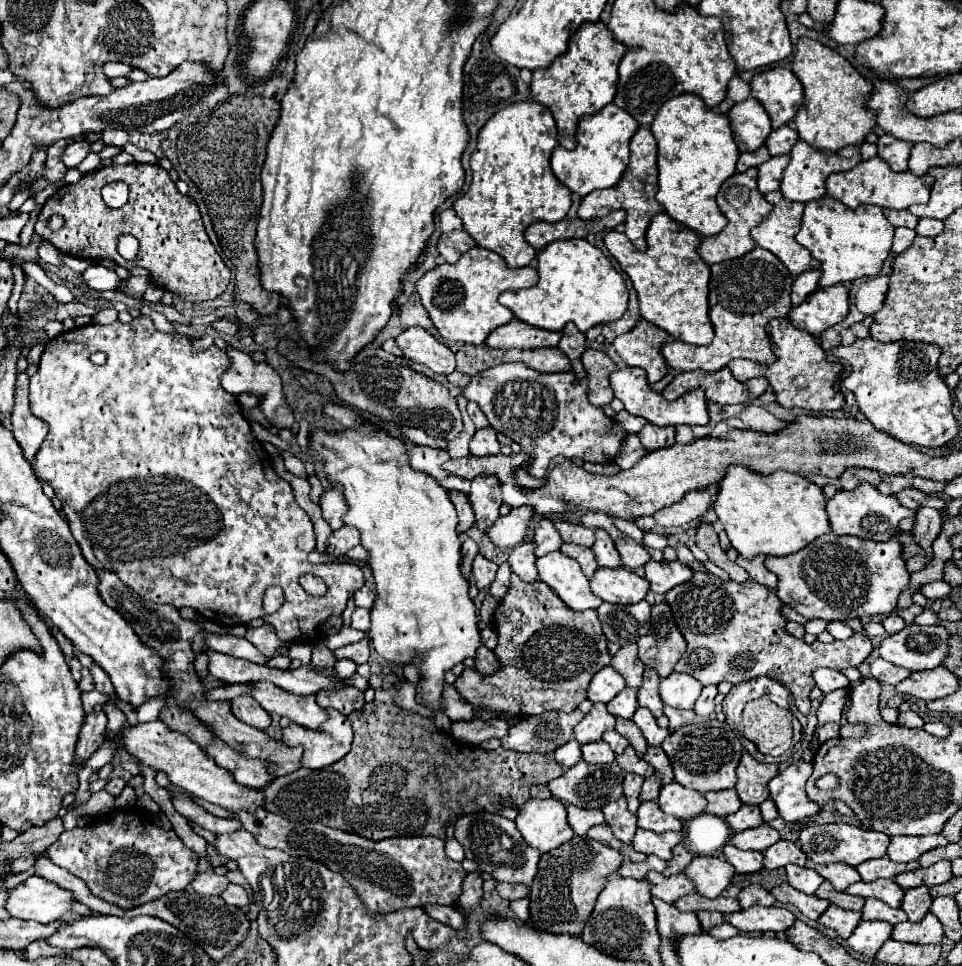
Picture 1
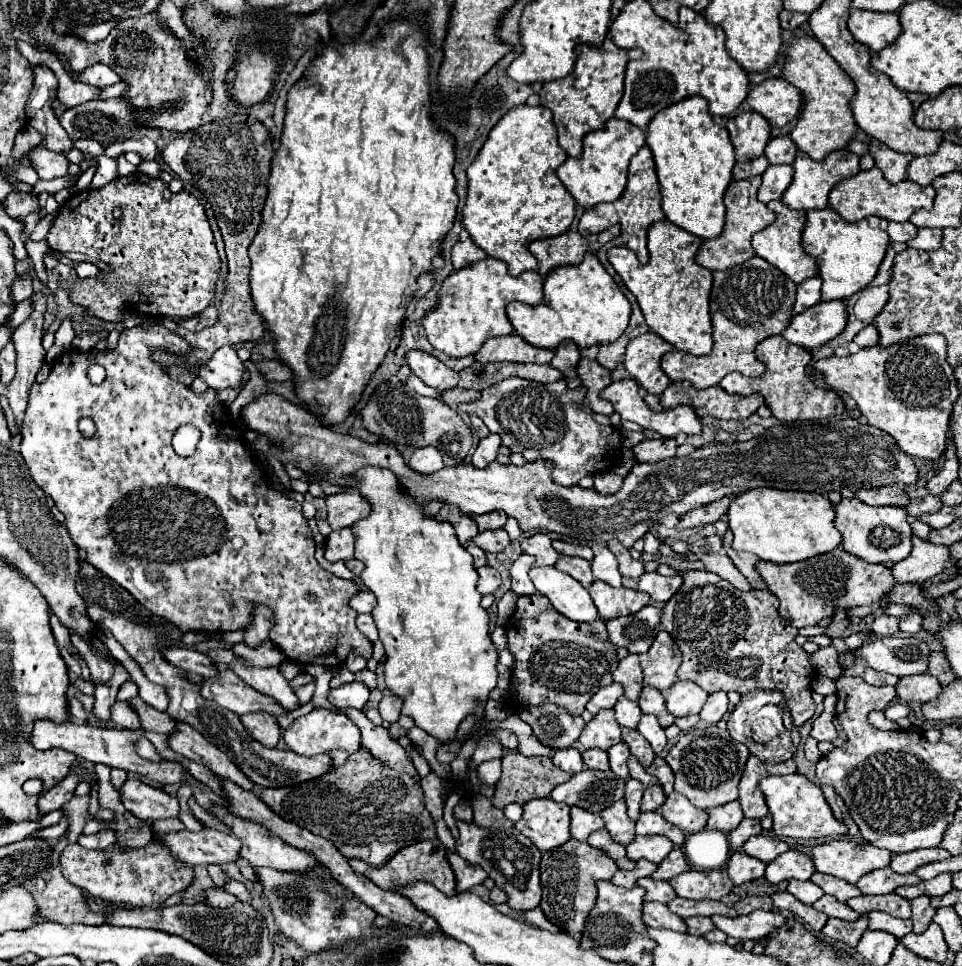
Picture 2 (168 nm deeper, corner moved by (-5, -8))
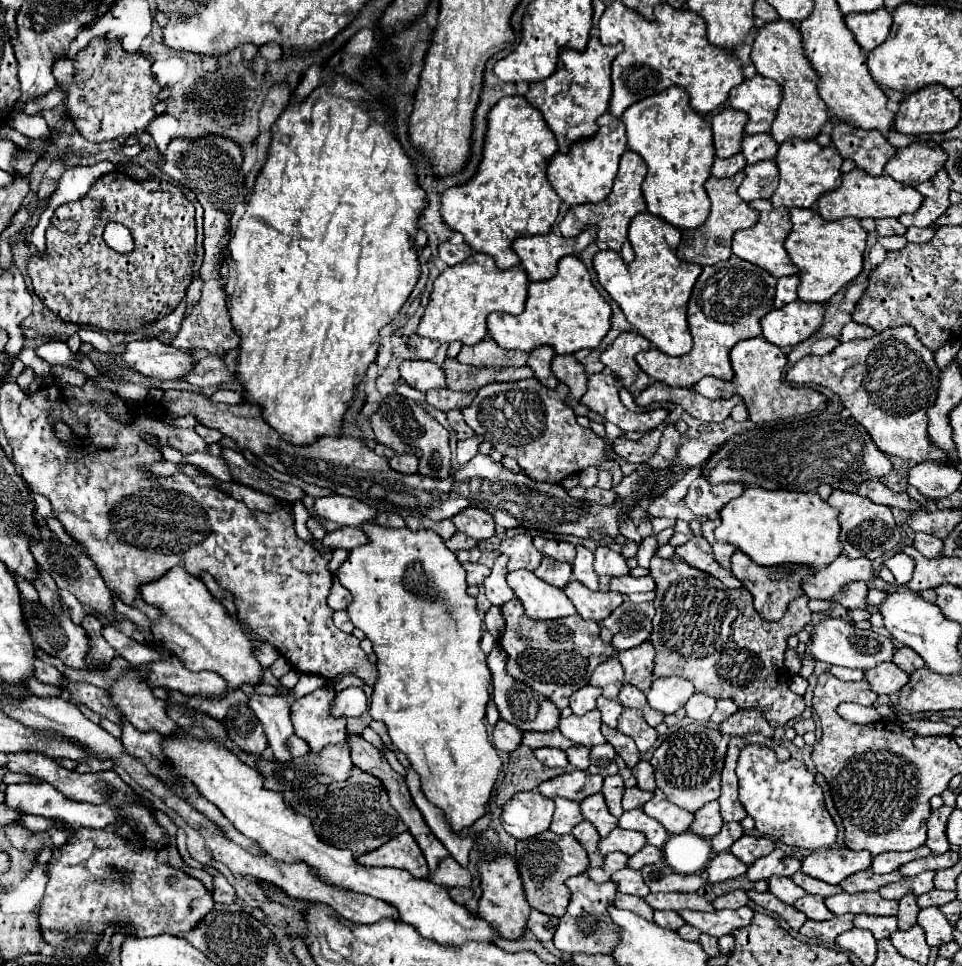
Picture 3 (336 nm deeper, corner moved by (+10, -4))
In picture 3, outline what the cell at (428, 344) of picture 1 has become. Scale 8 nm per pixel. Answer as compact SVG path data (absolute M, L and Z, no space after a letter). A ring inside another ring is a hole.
M420 359L402 361L402 363L404 365L400 365L400 375L410 387L414 387L422 393L426 393L430 389L436 389L436 387L446 387L444 371L436 363L420 361Z

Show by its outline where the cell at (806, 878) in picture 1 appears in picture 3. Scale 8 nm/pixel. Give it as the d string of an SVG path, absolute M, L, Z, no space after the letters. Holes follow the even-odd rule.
M770 877L768 883L770 883L768 889L770 889L780 901L784 901L784 903L788 903L788 905L794 905L800 897L806 895L806 891L804 891L802 887L798 887L790 877Z

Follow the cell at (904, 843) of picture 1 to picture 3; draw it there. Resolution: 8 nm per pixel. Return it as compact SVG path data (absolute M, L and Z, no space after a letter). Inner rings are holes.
M922 845L914 851L906 851L906 853L882 853L882 855L876 855L874 861L872 861L872 871L874 873L890 873L890 871L896 871L900 865L912 861L912 859L920 859L920 857L928 857L932 851Z

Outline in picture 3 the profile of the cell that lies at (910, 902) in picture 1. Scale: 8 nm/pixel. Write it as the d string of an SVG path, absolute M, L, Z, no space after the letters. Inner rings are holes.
M906 895L902 897L898 907L898 929L910 929L912 925L916 925L916 915L920 911L920 907L916 905L916 897L914 895Z

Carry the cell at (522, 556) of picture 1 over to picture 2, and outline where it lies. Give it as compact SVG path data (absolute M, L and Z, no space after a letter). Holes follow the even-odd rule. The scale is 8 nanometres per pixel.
M519 555L519 559L511 565L509 573L511 573L511 591L521 597L521 595L535 595L535 587L533 581L529 579L529 569L533 565L531 555Z

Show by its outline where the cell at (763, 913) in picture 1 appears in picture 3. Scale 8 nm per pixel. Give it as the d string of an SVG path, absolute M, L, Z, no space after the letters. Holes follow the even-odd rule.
M740 907L736 911L712 911L712 913L684 909L680 911L680 915L688 925L698 927L702 933L708 933L712 937L722 937L736 929L748 927L752 923L754 911L750 907Z

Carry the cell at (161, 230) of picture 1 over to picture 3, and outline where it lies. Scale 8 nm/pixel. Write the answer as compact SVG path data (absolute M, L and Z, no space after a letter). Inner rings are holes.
M112 171L102 175L84 199L64 203L54 211L50 227L46 229L46 255L32 257L28 263L28 273L40 301L64 321L90 325L96 329L138 331L148 321L158 321L160 317L172 313L186 297L186 289L192 283L194 257L194 205L184 197L180 187L158 177L136 181L126 173ZM110 221L118 221L130 229L134 239L132 253L118 253L104 243L102 231Z

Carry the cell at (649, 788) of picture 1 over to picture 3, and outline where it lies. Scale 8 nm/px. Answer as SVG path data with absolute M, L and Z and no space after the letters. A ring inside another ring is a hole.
M630 787L630 789L624 791L622 807L624 807L626 811L628 811L628 809L638 809L638 807L642 807L650 797L652 797L652 793L642 791L640 787Z

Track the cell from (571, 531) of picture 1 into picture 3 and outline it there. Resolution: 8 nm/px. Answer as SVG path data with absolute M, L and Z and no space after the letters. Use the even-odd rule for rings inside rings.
M534 537L534 545L540 553L544 553L546 557L552 557L556 561L572 561L572 557L576 555L574 545L564 543L564 541L550 541L550 539L542 539L542 537Z

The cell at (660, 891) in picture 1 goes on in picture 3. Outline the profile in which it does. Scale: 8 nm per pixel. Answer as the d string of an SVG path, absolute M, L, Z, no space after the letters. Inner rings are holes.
M620 869L618 873L612 875L612 881L616 885L620 885L620 893L628 893L628 895L638 895L638 897L646 897L650 893L648 885L642 879L640 871L632 871L632 869Z

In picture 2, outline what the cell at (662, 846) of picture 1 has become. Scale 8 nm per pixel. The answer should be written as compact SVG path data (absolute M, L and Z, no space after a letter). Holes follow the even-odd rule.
M635 835L635 839L627 845L627 857L631 861L647 859L647 861L659 865L671 849L673 849L673 843L667 837L661 837L661 835L651 835L651 837Z

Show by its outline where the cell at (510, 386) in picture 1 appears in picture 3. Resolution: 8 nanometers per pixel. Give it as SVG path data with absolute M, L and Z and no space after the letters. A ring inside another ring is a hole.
M534 377L526 381L488 383L476 393L474 401L462 409L462 415L476 435L482 435L484 441L492 443L502 455L514 457L522 471L534 481L560 483L564 477L580 473L590 465L612 471L616 463L604 461L604 439L576 423L574 411L564 403L566 395L568 387L564 383L548 389Z

